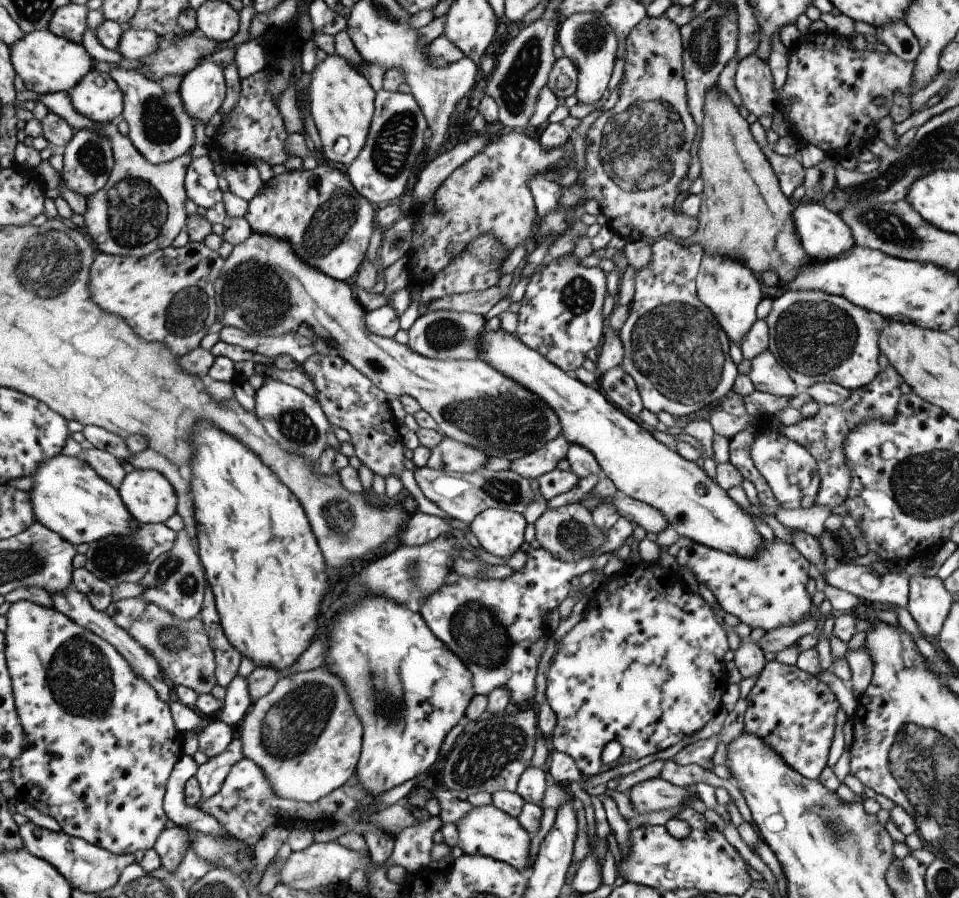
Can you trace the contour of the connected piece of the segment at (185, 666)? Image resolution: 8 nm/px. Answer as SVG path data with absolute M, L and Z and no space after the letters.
M143 595L112 602L105 611L118 626L127 630L138 644L156 657L164 678L172 686L184 685L201 695L210 693L217 685L215 654L203 622L198 616L189 621L177 619L167 610L146 602Z

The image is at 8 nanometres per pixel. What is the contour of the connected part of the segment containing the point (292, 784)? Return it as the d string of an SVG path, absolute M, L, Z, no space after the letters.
M328 665L281 677L266 697L260 697L250 706L243 720L240 738L245 756L263 768L275 793L283 799L315 803L341 787L357 771L363 724L352 708L344 682Z

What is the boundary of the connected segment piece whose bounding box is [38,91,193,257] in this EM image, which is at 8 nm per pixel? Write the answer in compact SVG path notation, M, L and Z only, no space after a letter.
M64 91L57 93L46 93L38 99L48 110L63 118L74 130L95 129L110 141L113 150L113 169L110 178L104 188L101 188L94 195L86 197L87 211L84 215L86 232L92 236L96 248L107 255L118 255L123 257L143 257L155 250L170 247L174 238L184 228L187 221L185 202L187 198L185 189L185 176L188 165L191 163L189 153L174 160L153 165L147 158L132 144L128 136L118 131L117 122L96 123L92 122L80 112L75 111L69 94Z

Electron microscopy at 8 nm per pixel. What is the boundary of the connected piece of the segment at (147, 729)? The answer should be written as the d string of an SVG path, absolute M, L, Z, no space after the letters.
M30 601L12 604L7 613L5 630L5 657L11 676L13 697L21 727L25 732L25 749L12 761L12 782L16 787L15 802L28 802L42 814L52 816L62 831L73 837L80 837L94 846L106 849L117 855L127 855L136 851L150 851L156 839L166 829L167 814L163 809L166 783L174 765L183 755L181 732L178 732L171 715L169 703L165 703L148 684L147 680L127 664L127 660L107 640L100 638L91 630L78 626L71 618L58 612L53 606L43 607Z

